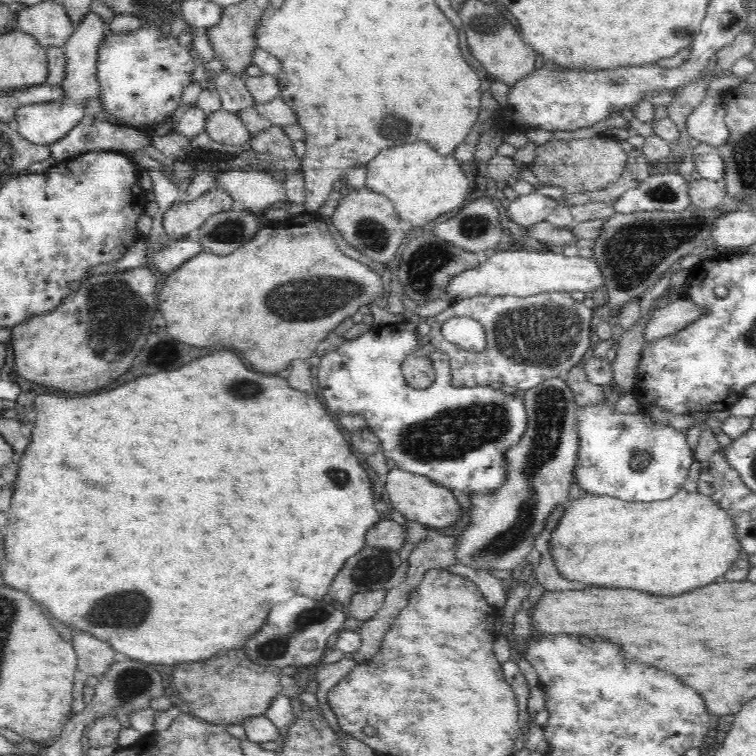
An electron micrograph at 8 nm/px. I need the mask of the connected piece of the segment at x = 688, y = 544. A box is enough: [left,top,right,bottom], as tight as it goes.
[548,492,743,596]

